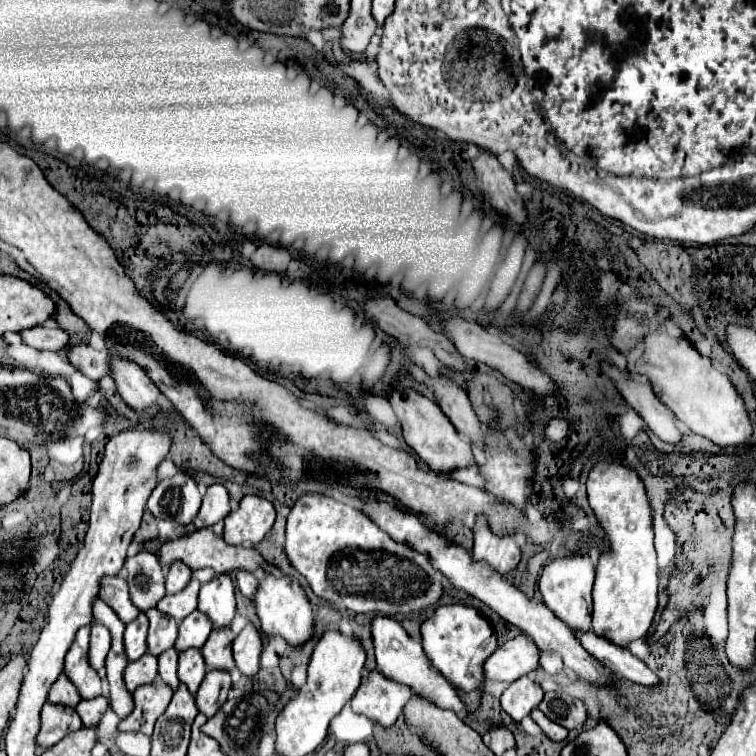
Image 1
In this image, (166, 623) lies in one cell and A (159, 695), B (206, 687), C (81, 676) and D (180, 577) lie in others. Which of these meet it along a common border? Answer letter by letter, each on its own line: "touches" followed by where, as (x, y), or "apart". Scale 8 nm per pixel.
A: apart
B: apart
C: apart
D: apart

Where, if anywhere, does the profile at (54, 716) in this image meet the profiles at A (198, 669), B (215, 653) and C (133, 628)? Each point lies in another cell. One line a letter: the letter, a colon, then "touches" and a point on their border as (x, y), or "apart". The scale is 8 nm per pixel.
A: apart
B: apart
C: apart

